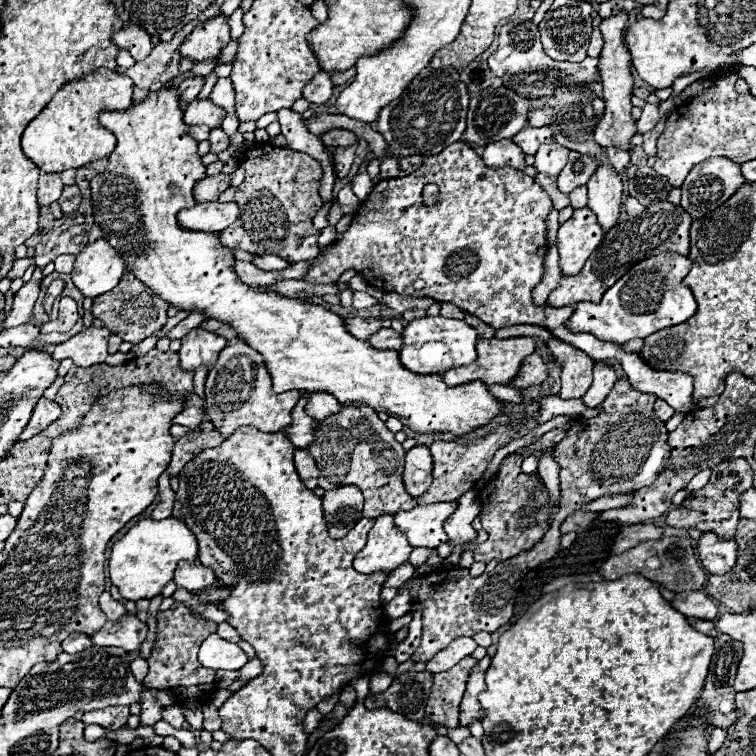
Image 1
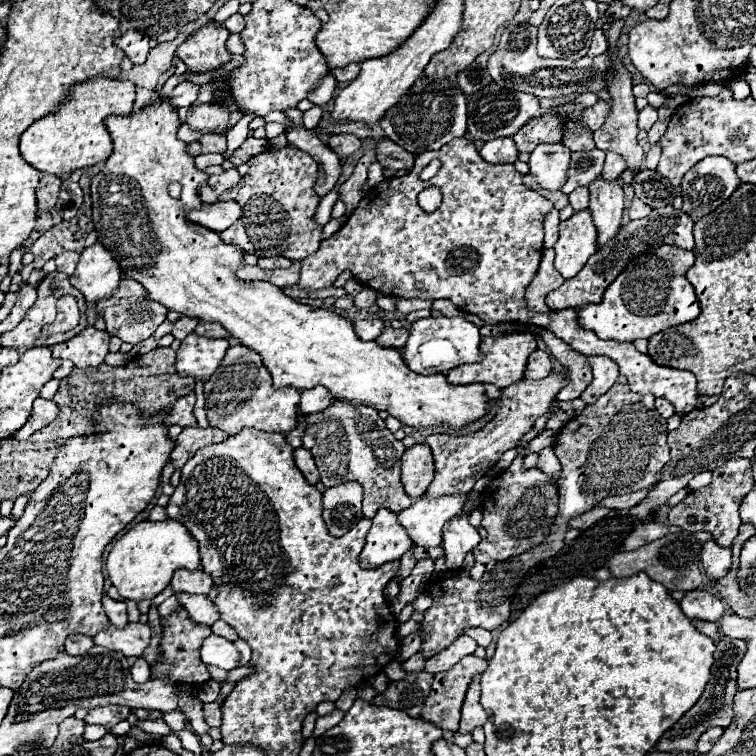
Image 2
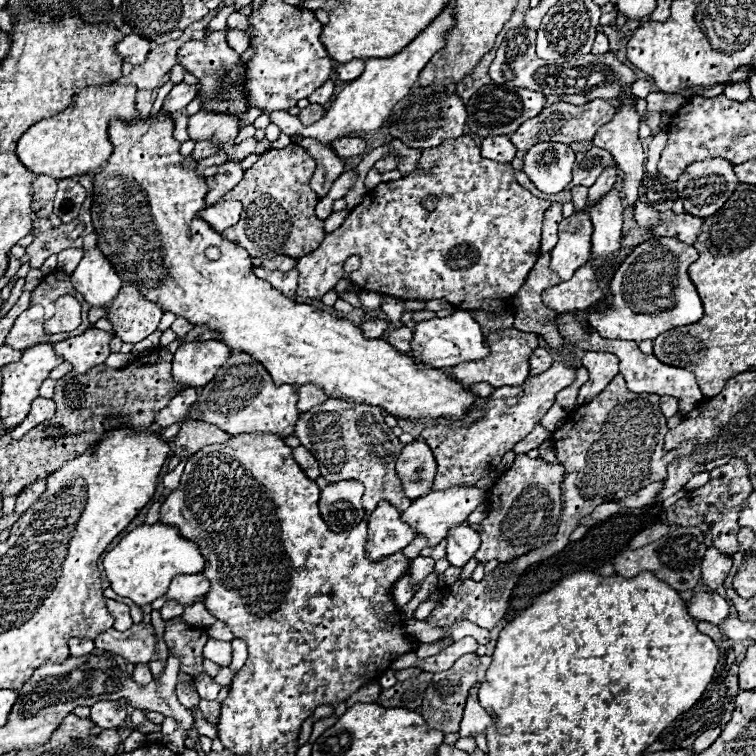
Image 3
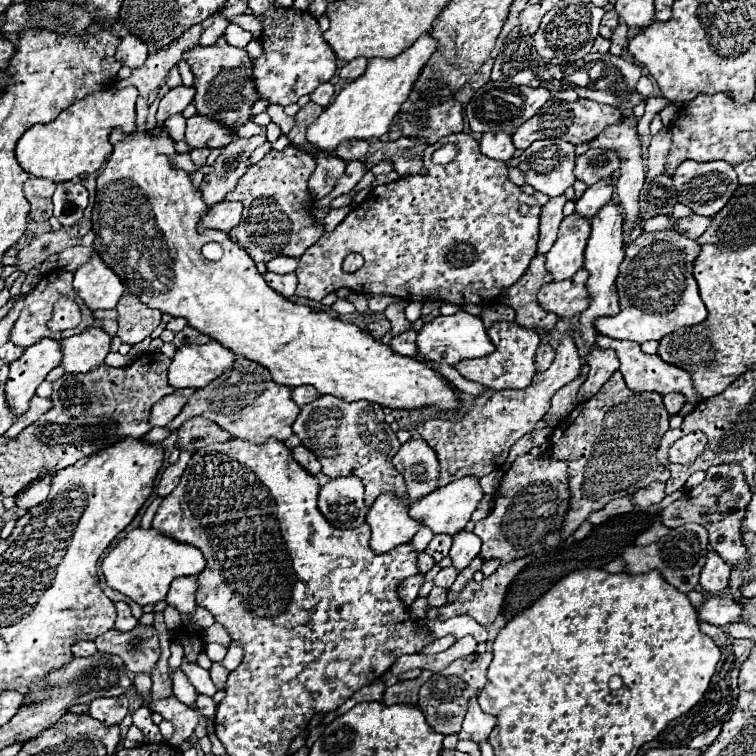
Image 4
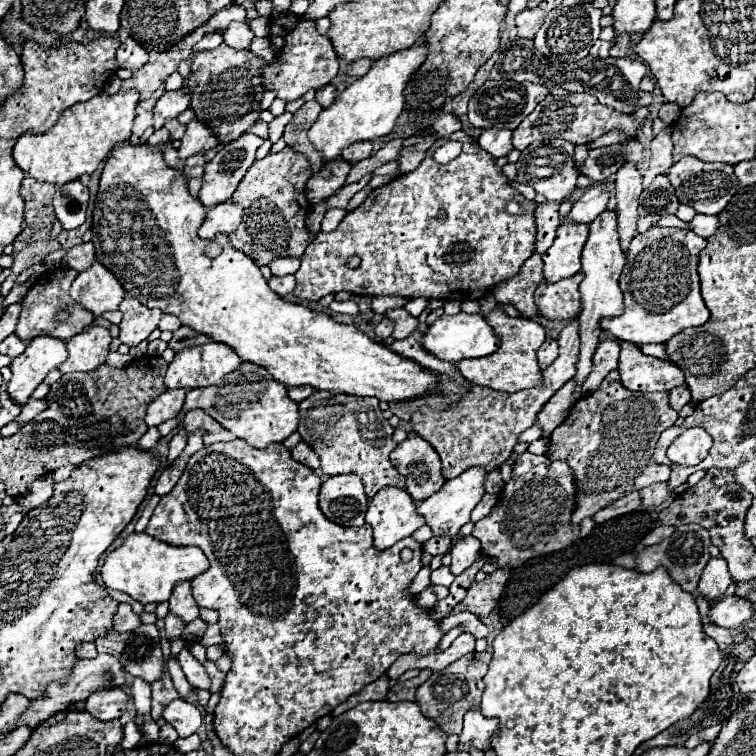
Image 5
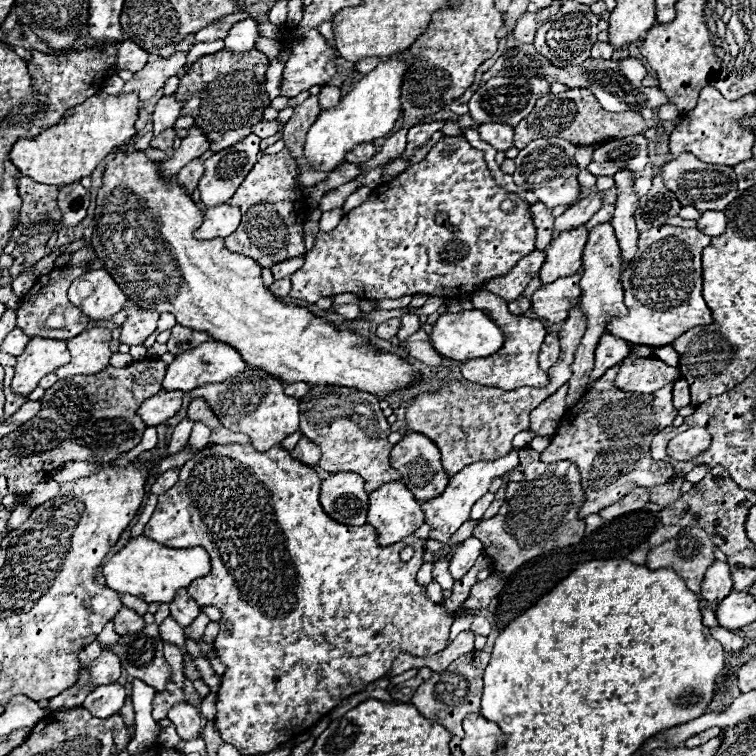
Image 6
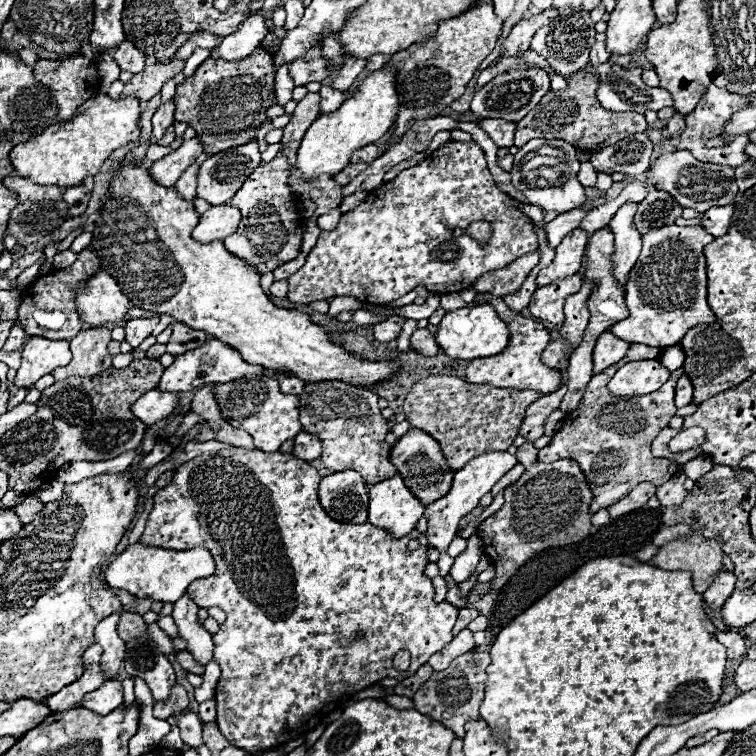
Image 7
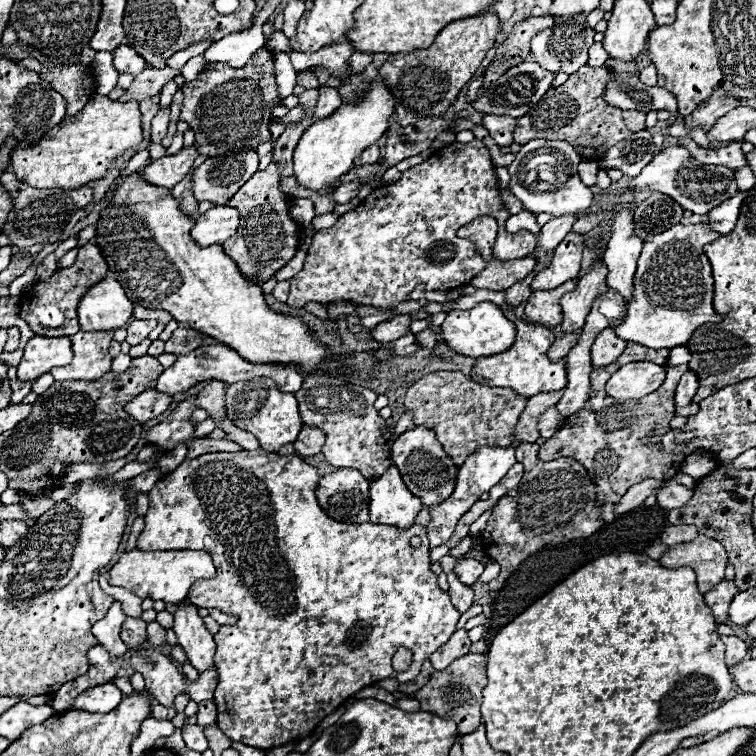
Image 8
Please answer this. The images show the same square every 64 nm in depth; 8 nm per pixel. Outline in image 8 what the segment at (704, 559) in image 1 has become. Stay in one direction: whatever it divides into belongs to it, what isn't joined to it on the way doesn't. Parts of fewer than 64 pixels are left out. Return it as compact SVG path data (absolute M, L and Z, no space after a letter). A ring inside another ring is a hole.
M720 582L720 586L714 586L712 592L704 594L704 600L706 600L706 606L712 610L712 616L716 618L718 624L728 624L728 608L730 608L730 602L734 600L736 596L736 584L734 582Z

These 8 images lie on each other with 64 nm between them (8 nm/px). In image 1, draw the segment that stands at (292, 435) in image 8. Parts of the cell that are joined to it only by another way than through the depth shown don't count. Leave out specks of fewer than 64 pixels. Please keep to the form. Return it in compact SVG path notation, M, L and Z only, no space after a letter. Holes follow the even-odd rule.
M238 340L236 344L228 344L222 350L218 364L210 370L206 378L204 400L206 400L208 420L224 436L234 434L242 426L254 426L262 432L280 432L292 424L292 410L300 400L300 392L288 390L276 394L272 390L272 380L260 352L250 348L244 340Z

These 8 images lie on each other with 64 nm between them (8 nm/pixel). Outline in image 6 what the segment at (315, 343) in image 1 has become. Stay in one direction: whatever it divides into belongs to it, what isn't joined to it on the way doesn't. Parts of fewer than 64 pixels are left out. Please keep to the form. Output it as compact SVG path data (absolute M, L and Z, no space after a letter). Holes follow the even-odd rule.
M122 152L118 154L104 170L104 186L100 188L98 192L98 200L96 200L96 214L94 214L94 220L96 220L96 226L94 226L94 236L92 236L92 242L90 246L94 248L96 252L96 258L100 262L100 266L104 270L110 272L110 276L118 282L118 286L124 290L124 294L134 300L140 308L146 308L146 310L156 310L156 312L170 312L176 316L178 324L186 326L186 328L192 328L196 332L206 332L210 334L212 338L220 340L220 342L228 342L234 350L240 352L240 356L244 358L244 362L248 362L250 366L256 366L256 368L262 368L266 370L268 374L280 378L282 382L308 382L308 384L336 384L336 386L352 386L352 388L358 388L358 390L366 390L370 394L376 394L376 396L386 396L390 392L396 392L400 388L406 388L410 386L414 380L416 380L416 370L412 368L412 364L404 362L400 356L396 354L384 354L384 352L376 352L372 346L366 346L366 340L356 336L354 332L350 330L336 330L330 322L322 320L322 318L316 318L310 310L306 308L298 308L298 306L288 306L288 304L282 304L276 300L276 296L264 288L262 284L262 268L252 262L252 258L248 256L242 256L242 254L236 254L236 252L230 252L226 250L224 246L224 240L212 240L212 242L200 242L196 240L192 234L194 230L200 226L202 222L202 212L196 208L196 204L190 200L190 196L186 196L186 192L178 186L176 180L170 180L170 182L164 182L156 170L156 162L148 160L144 156L144 152Z

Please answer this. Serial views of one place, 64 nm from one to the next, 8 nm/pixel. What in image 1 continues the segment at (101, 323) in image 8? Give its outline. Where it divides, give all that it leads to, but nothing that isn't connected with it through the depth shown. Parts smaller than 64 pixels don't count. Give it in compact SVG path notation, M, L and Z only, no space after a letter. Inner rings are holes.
M104 238L88 244L74 262L72 282L86 298L110 292L124 274L124 260Z

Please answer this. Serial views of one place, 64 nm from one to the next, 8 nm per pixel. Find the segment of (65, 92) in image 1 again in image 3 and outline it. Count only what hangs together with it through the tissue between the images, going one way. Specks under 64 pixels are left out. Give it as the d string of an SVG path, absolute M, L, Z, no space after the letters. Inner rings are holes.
M88 86L88 90L82 90L74 98L72 106L68 106L64 112L52 116L50 120L40 120L22 134L16 148L20 162L34 174L46 174L56 180L82 176L104 166L104 162L112 154L112 144L108 140L108 122L114 118L134 120L134 98L136 86Z

